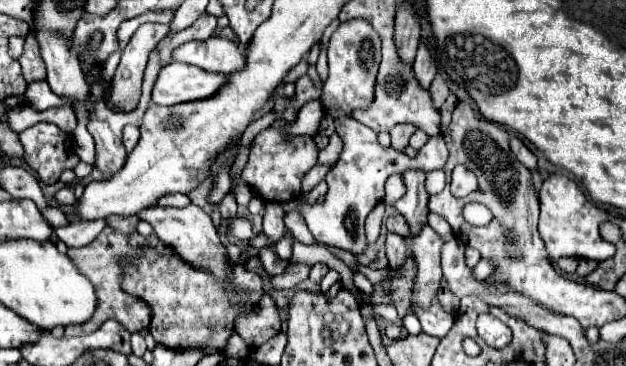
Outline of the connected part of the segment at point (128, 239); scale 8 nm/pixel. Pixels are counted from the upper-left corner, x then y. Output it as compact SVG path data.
M106 226L102 230L102 234L90 242L88 246L84 248L70 248L68 250L68 258L78 266L78 270L94 284L96 288L96 294L98 294L98 308L92 316L92 320L88 320L86 324L80 324L80 326L70 326L66 328L66 334L64 336L82 336L82 334L90 334L94 330L98 330L98 326L102 326L106 320L114 318L118 320L126 330L130 332L140 332L140 330L146 330L148 324L150 324L150 314L148 314L148 306L146 302L134 298L134 296L128 296L126 292L120 290L120 278L122 278L122 266L120 262L116 260L118 254L130 254L134 248L138 248L142 244L136 242L136 234L122 234L122 232L116 232L114 228Z

